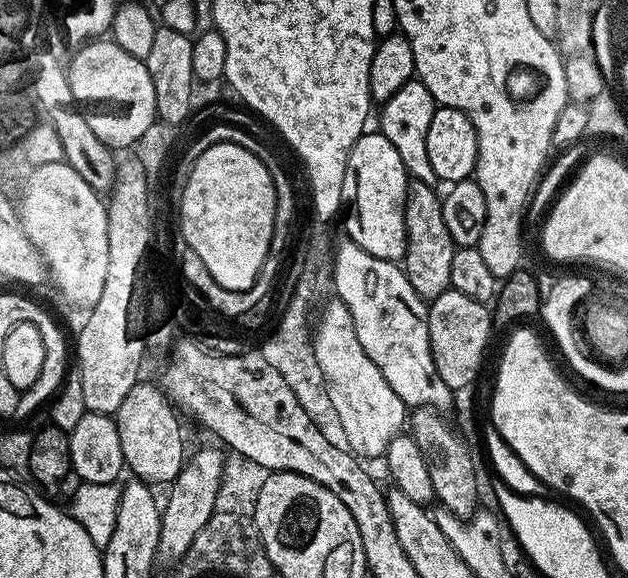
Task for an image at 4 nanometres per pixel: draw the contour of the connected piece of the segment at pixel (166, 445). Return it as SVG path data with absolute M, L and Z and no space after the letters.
M139 382L133 387L131 394L127 394L123 406L119 406L115 414L126 469L136 479L143 480L150 486L172 485L187 459L185 444L181 441L181 424L176 415L178 413L174 405L160 387L156 383L145 382Z

